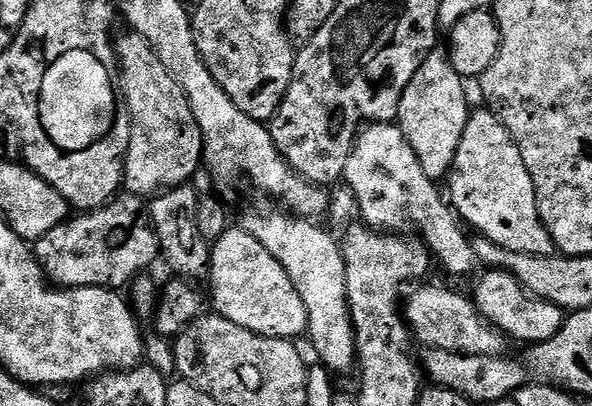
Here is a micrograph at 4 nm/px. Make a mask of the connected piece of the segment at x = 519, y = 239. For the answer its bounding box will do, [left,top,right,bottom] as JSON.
[446,110,554,256]

